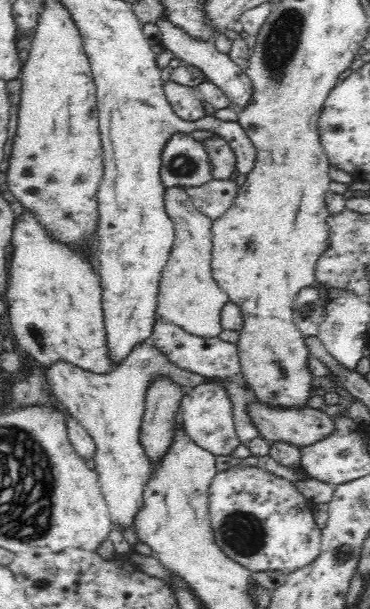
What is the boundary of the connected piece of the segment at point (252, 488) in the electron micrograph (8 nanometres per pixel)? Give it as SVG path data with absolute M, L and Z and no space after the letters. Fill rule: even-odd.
M236 465L217 471L208 486L207 512L216 543L230 559L253 572L291 572L319 556L321 531L308 507L310 499L293 482L255 466Z

